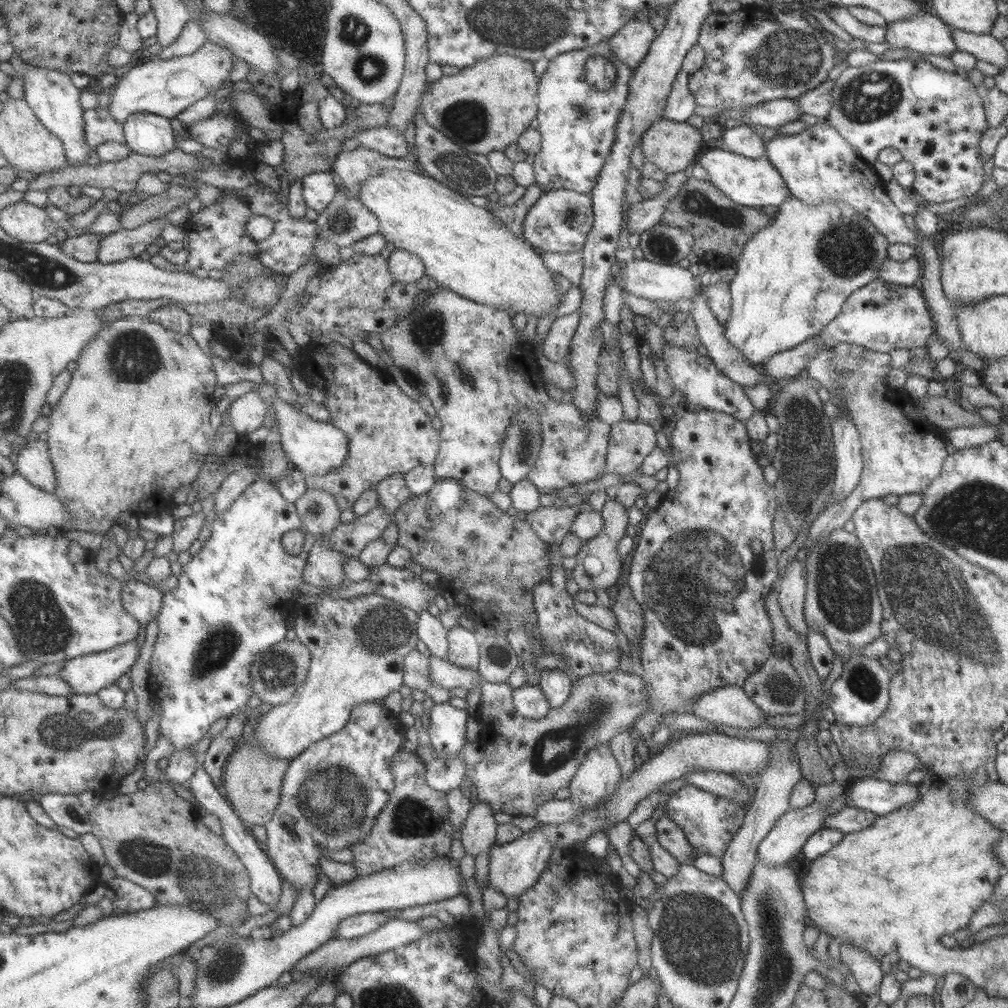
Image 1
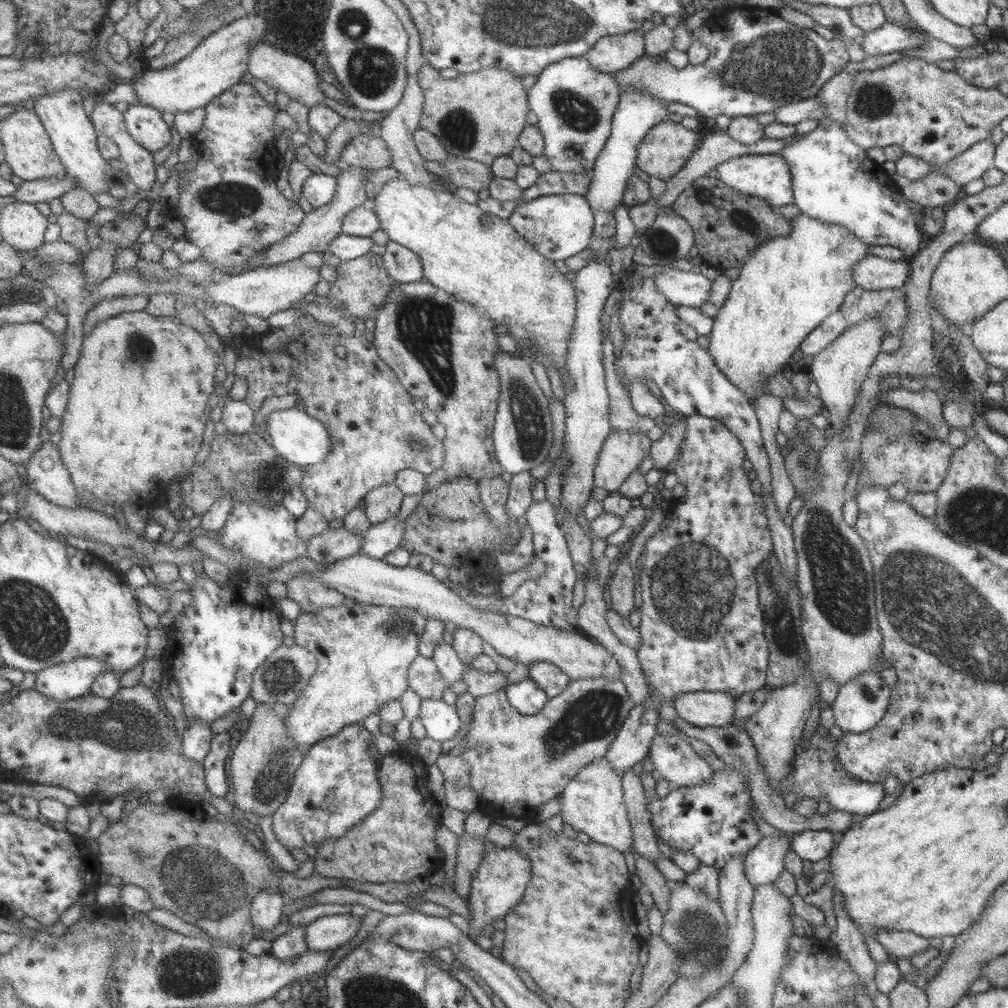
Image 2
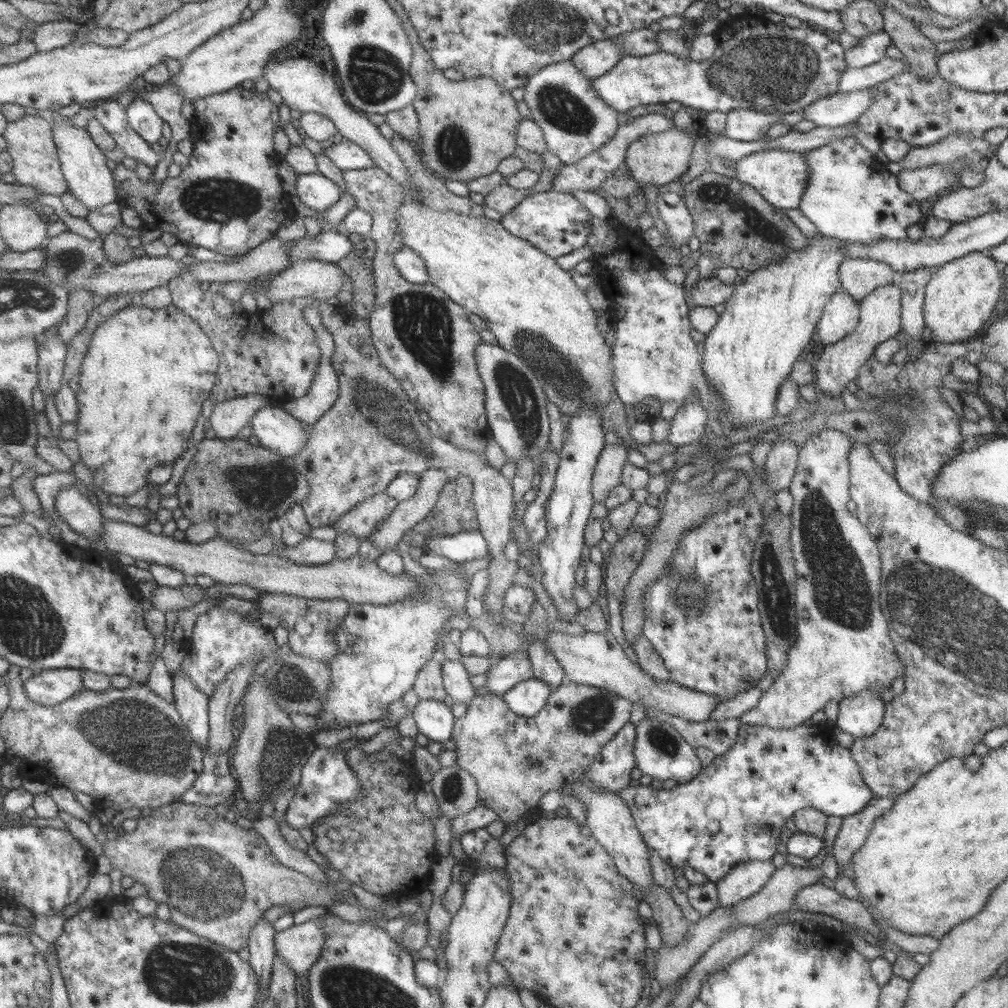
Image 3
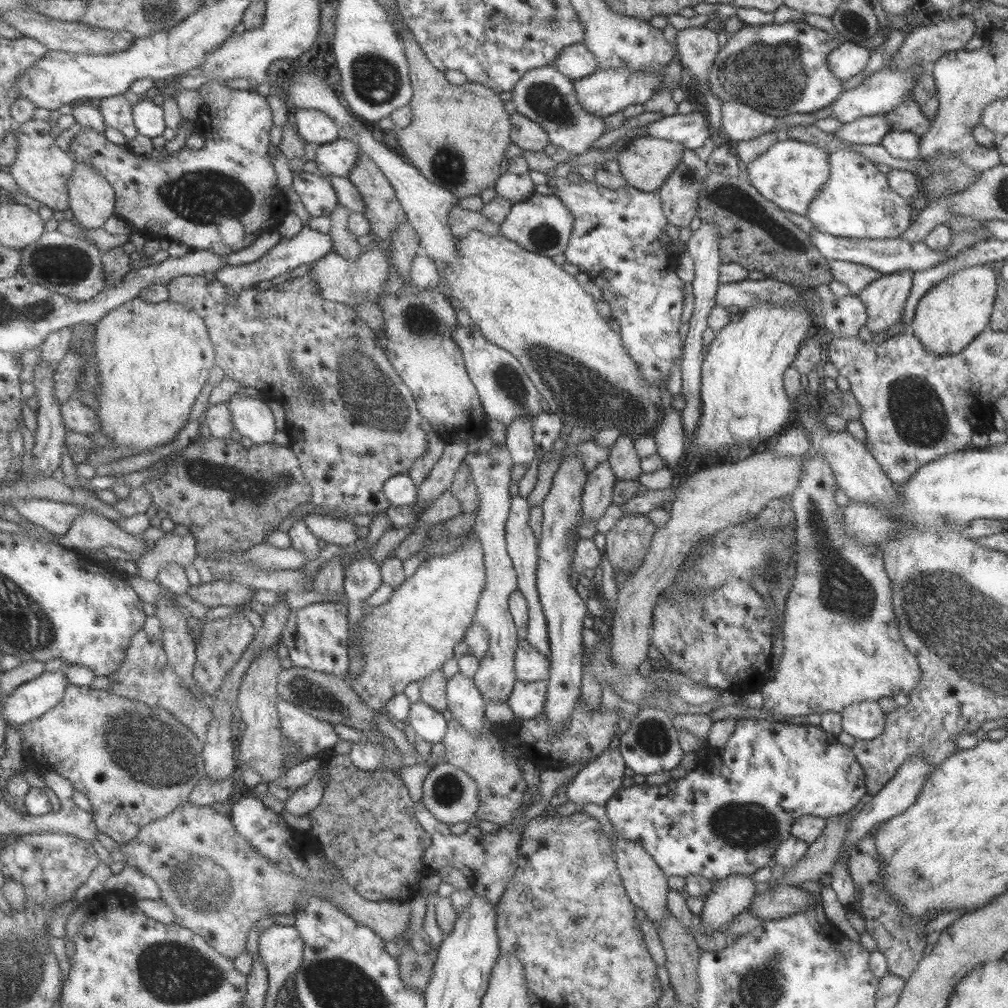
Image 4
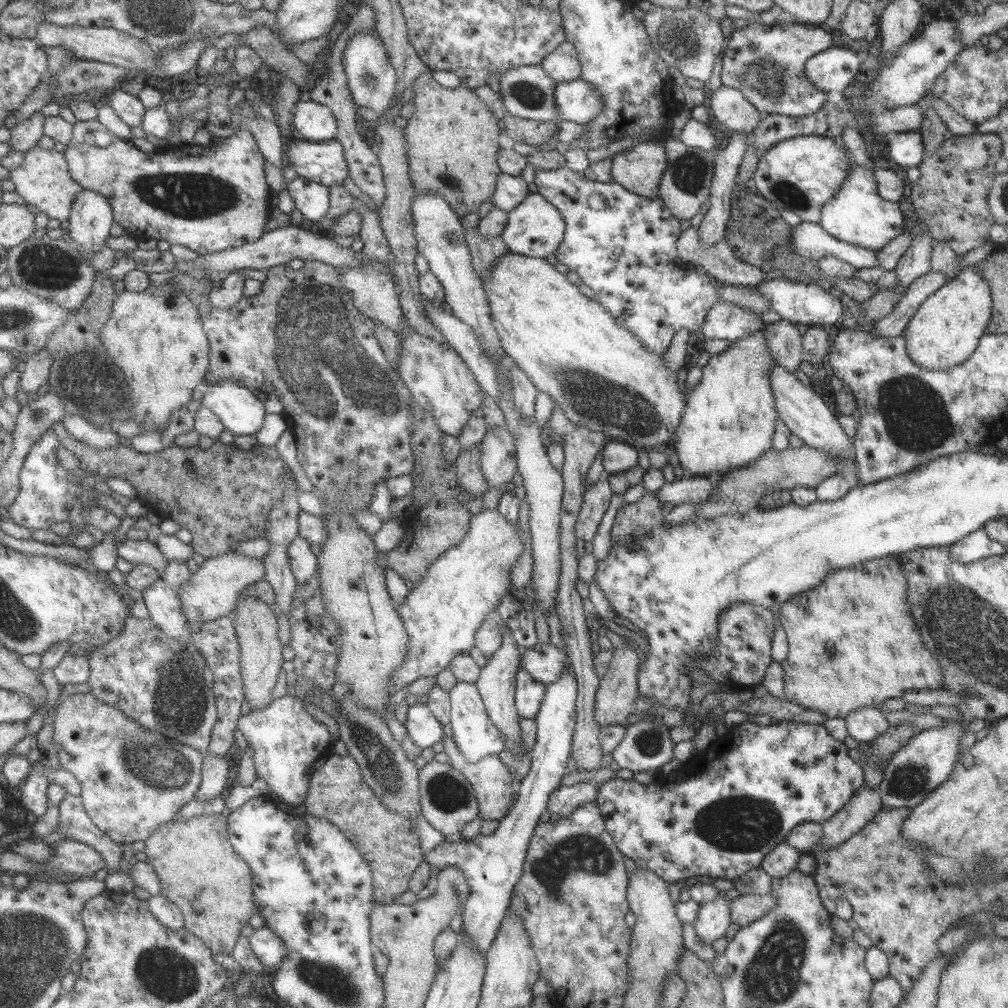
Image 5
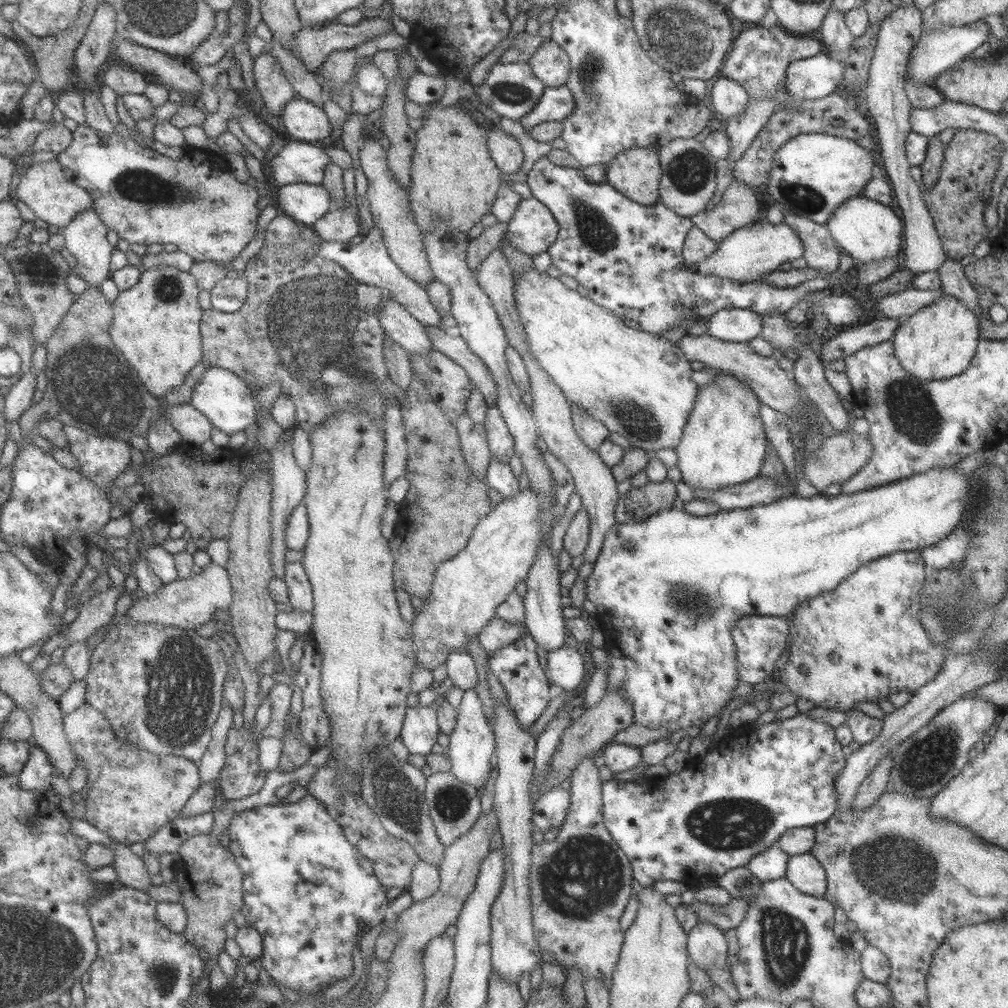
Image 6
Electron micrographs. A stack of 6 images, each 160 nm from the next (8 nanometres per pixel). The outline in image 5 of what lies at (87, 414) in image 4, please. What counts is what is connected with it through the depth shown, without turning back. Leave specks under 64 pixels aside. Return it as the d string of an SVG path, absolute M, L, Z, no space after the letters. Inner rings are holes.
M66 415L62 420L67 430L81 442L96 448L105 450L106 448L118 448L121 445L121 436L110 429L109 426L99 428L91 424L82 415Z

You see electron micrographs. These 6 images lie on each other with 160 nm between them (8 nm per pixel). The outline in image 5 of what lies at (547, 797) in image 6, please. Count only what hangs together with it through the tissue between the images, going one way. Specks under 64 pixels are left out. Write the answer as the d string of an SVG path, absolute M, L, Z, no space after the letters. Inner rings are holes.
M579 782L573 786L561 786L549 794L546 809L548 813L567 818L582 802L596 800L599 786L595 782Z

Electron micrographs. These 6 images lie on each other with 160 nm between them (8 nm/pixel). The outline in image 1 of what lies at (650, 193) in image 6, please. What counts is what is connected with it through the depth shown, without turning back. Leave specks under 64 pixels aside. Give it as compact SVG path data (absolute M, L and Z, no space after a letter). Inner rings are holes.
M665 118L649 126L639 143L644 160L666 174L689 170L707 146L698 128Z

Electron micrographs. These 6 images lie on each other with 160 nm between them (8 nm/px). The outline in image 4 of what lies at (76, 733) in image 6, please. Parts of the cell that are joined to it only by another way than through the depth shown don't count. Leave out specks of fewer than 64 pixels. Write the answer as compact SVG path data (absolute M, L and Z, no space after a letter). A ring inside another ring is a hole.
M69 685L64 699L41 719L25 725L8 725L23 739L26 763L33 765L39 775L58 772L68 779L77 791L89 798L90 811L100 832L120 846L135 841L144 826L169 816L187 803L195 787L206 777L203 757L206 742L183 725L178 716L163 707L149 707L146 702L113 694L108 689Z

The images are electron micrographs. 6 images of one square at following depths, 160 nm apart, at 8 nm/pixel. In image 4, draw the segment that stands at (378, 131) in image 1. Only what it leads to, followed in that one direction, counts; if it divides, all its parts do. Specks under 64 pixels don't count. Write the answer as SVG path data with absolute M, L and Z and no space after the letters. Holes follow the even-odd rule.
M337 138L315 148L315 156L307 163L308 168L322 177L332 175L345 178L359 153L355 140Z

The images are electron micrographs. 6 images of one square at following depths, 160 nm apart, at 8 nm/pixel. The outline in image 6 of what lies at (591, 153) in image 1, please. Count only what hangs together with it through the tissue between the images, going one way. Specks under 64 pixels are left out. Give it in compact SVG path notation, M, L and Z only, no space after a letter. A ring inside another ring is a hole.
M519 59L513 63L493 63L483 82L472 86L472 91L479 102L499 116L518 121L537 104L544 88L543 83L531 72L531 67L524 59Z

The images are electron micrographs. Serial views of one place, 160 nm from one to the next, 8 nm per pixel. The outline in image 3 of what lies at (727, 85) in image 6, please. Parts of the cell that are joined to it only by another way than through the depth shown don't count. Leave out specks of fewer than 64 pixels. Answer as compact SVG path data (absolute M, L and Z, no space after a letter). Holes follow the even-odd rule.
M733 109L726 112L726 121L721 134L743 142L757 141L774 124L779 124L776 113L763 114L756 110Z

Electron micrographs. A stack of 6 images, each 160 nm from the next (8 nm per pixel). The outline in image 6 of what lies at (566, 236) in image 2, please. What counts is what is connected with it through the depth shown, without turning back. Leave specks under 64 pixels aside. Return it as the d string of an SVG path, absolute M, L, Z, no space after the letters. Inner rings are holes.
M530 197L519 201L504 237L515 250L533 257L547 251L555 242L557 231L559 227L549 209Z

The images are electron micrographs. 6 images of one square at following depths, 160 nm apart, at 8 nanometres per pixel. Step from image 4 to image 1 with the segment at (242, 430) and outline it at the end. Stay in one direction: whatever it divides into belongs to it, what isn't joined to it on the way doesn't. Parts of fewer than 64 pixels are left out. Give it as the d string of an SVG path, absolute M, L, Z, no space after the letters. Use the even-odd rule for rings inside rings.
M277 396L274 397L271 406L275 410L277 420L278 443L297 470L307 475L322 475L342 465L342 460L347 456L348 440L345 433L336 425L313 420L305 413L298 413L290 404Z

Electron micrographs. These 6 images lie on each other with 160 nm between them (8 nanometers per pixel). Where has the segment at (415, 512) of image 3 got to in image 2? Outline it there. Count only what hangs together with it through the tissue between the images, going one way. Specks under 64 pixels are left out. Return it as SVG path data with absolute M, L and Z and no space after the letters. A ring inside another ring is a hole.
M388 519L371 525L362 534L360 550L374 559L382 558L392 550L399 548L404 532L404 521Z

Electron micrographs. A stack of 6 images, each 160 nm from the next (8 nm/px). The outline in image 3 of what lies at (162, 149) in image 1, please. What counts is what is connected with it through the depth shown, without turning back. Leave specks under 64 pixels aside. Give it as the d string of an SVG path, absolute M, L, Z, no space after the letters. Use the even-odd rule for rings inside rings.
M141 97L134 98L132 103L127 106L127 112L131 126L149 144L159 142L163 138L163 126L165 126L166 120L159 116L153 104Z

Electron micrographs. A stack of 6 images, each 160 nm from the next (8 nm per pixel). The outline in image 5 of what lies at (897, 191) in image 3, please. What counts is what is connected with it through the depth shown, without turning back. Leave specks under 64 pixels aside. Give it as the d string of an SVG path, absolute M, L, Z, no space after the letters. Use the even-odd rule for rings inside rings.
M854 162L848 167L847 176L835 196L821 206L818 224L832 238L871 251L879 251L903 233L903 215L897 202L883 200L878 195L872 171Z

